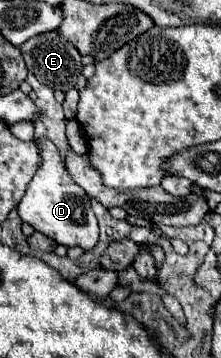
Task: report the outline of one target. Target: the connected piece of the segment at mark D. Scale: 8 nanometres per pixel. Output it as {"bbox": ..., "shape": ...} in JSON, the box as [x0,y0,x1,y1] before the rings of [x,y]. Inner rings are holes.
{"bbox":[16,137,98,251],"shape":[[[40,137],[36,141],[36,147],[38,147],[38,153],[42,155],[40,167],[34,179],[28,183],[26,193],[22,195],[20,203],[16,205],[20,219],[32,225],[36,231],[48,235],[50,239],[56,239],[56,243],[60,245],[66,245],[66,247],[80,245],[84,251],[92,249],[98,241],[98,223],[96,223],[94,211],[90,209],[90,197],[68,175],[62,163],[60,151],[50,139]]]}

